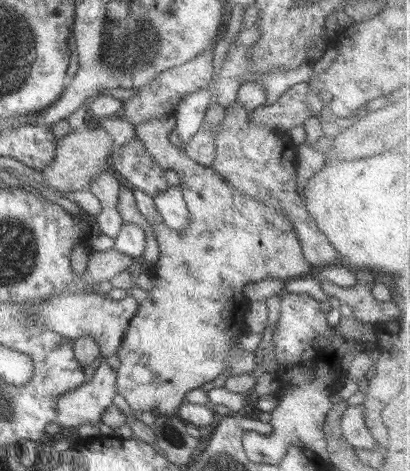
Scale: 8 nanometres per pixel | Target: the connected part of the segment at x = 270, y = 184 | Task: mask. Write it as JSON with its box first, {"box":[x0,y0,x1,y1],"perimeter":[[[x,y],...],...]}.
{"box":[208,104,340,268],"perimeter":[[[232,104],[222,109],[220,125],[214,125],[208,129],[212,135],[212,150],[215,153],[214,162],[210,166],[219,172],[221,177],[232,185],[232,188],[238,189],[239,193],[256,197],[256,200],[263,201],[265,205],[274,205],[275,209],[285,212],[291,225],[293,225],[294,234],[297,235],[297,239],[301,243],[301,253],[311,267],[325,268],[337,265],[340,263],[339,253],[327,241],[327,237],[319,231],[313,216],[305,207],[305,202],[297,193],[298,145],[285,131],[275,127],[266,127],[260,123],[252,123],[249,116],[250,110],[240,105]]]}

